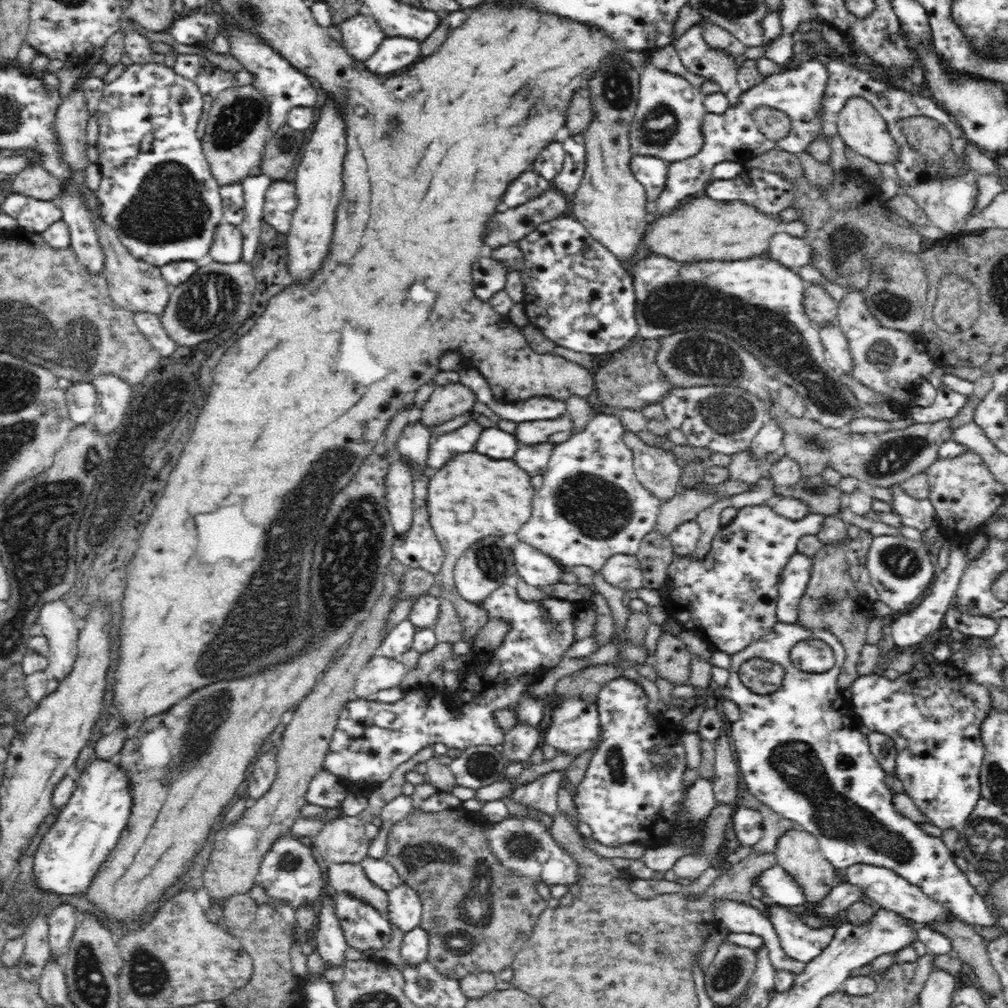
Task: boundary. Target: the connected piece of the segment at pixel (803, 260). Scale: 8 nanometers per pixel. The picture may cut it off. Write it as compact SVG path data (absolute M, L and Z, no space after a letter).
M783 230L770 240L767 252L772 259L789 269L797 270L811 264L811 245L802 238L786 234Z

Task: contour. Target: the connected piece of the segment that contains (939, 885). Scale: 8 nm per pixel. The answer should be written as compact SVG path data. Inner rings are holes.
M776 623L767 632L767 634L758 640L757 643L752 644L746 648L745 651L738 652L737 655L728 656L731 660L729 674L730 678L728 684L722 688L722 698L736 702L738 709L740 709L741 718L738 721L732 723L730 728L730 737L734 740L734 746L736 747L735 753L738 755L737 765L742 772L744 782L748 792L758 798L760 802L769 806L774 812L780 813L784 818L791 820L792 823L798 824L799 828L802 828L808 832L811 832L819 841L819 847L822 854L832 863L832 866L836 870L844 870L853 864L868 864L872 866L880 866L890 870L893 870L896 874L900 875L903 879L906 879L908 883L914 884L919 890L923 892L927 898L930 898L933 902L942 906L943 910L950 911L950 914L954 918L968 924L968 925L981 925L982 927L992 927L992 919L990 911L986 908L986 901L974 888L970 885L966 875L958 869L953 855L950 853L941 836L932 836L930 832L926 832L926 828L922 828L922 823L918 823L918 820L914 820L914 816L906 816L906 812L902 812L902 808L898 808L898 792L894 792L894 784L890 784L890 776L887 776L887 772L880 766L880 763L876 760L876 757L869 749L869 742L867 737L860 733L858 726L860 725L859 717L854 716L855 709L852 707L852 702L846 698L846 693L842 691L842 688L838 686L838 679L843 671L842 666L846 662L846 650L838 641L838 637L835 633L829 631L829 629L810 629L805 626L786 623ZM804 640L822 640L826 644L832 647L834 657L836 657L836 664L832 670L826 672L826 674L810 674L799 670L790 659L792 648L798 642Z

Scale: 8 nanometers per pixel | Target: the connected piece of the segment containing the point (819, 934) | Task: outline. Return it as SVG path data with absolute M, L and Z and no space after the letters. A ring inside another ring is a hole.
M772 901L766 909L784 952L798 962L808 964L822 954L837 930L835 926L810 928L794 913L793 908L782 906L776 901Z

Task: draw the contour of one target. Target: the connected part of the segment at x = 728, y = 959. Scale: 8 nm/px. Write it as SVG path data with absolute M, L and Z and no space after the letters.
M726 939L705 972L705 986L714 1005L731 1005L746 990L757 968L758 953Z

